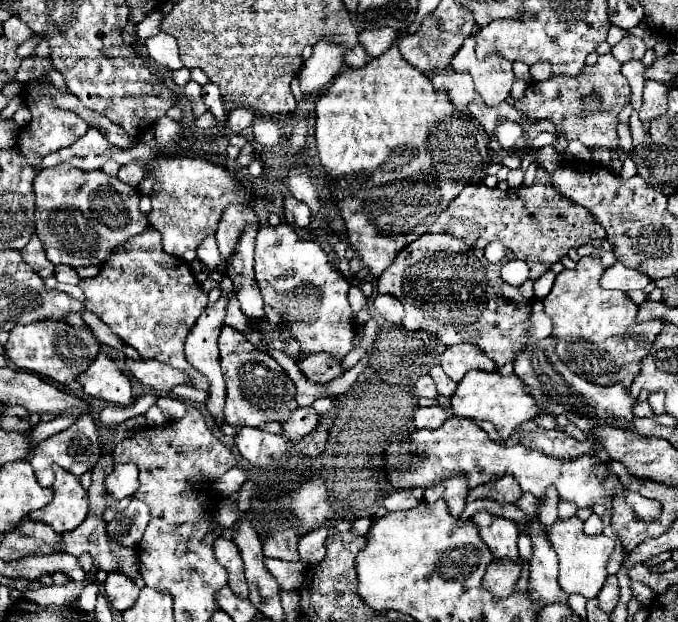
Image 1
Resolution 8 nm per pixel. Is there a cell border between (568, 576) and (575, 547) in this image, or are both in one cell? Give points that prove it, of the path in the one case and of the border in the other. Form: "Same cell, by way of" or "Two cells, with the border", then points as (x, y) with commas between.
Same cell, by way of (576, 562)

